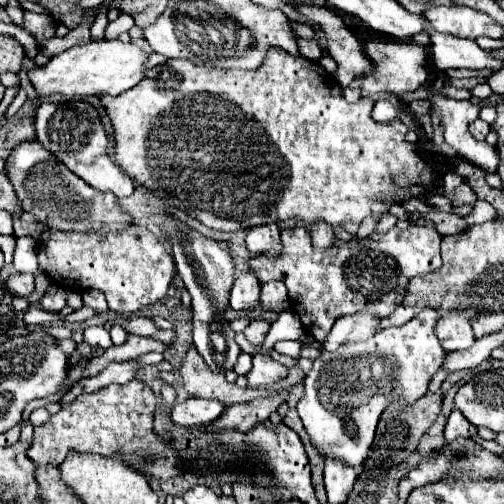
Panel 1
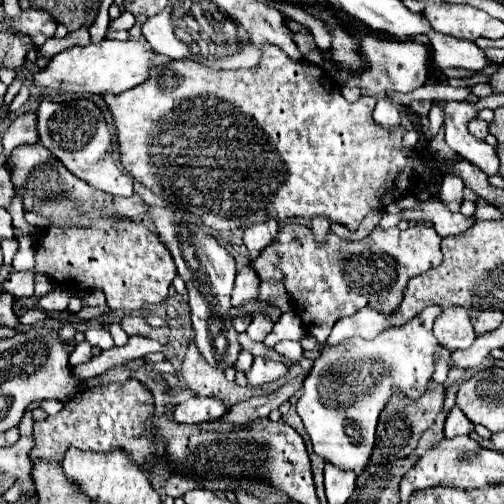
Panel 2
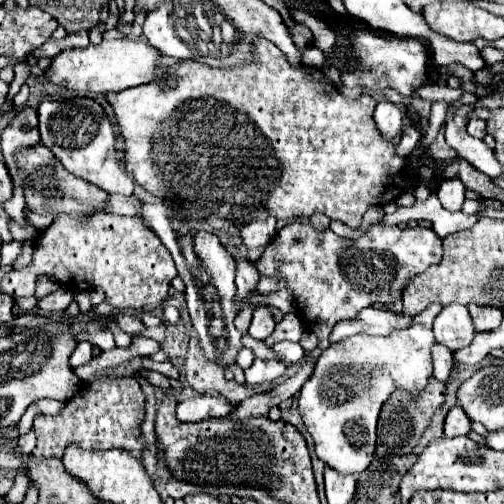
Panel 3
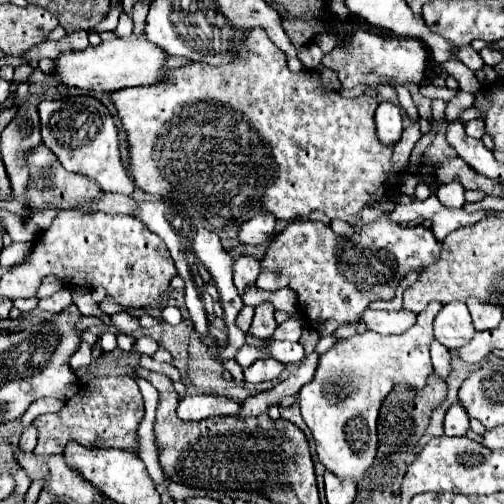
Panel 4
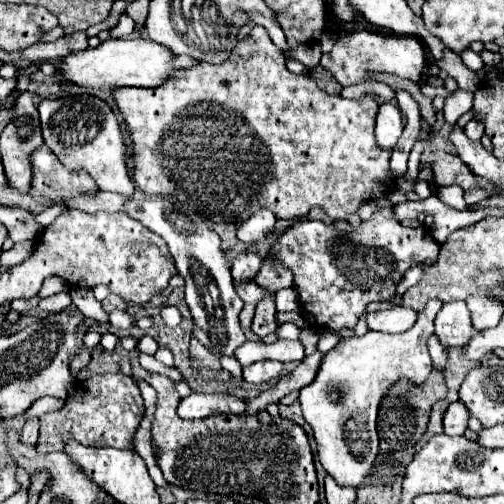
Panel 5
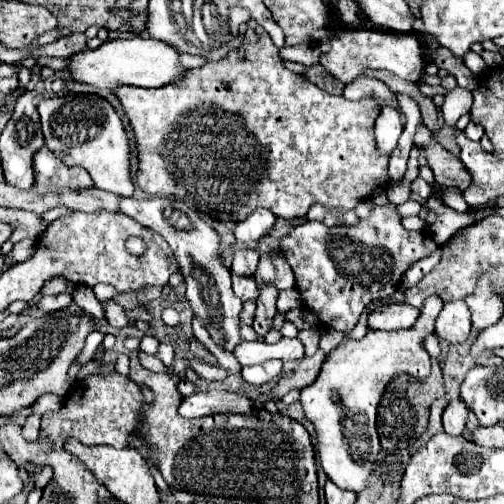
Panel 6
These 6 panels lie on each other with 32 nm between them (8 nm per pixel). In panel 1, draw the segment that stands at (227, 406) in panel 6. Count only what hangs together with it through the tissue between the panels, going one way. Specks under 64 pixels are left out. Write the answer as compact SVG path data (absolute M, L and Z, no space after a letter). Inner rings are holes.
M188 398L186 402L174 404L170 410L170 418L180 426L200 426L218 420L224 412L224 406L218 400L204 398Z

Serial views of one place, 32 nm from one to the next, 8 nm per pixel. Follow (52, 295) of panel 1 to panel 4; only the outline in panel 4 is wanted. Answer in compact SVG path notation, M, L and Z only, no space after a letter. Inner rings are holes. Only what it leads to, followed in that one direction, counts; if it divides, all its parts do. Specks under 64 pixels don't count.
M64 288L64 290L60 290L60 292L48 296L48 298L42 298L38 306L40 306L42 310L46 310L46 312L56 312L56 314L58 314L58 312L62 312L64 308L68 308L70 304L72 304L70 290Z

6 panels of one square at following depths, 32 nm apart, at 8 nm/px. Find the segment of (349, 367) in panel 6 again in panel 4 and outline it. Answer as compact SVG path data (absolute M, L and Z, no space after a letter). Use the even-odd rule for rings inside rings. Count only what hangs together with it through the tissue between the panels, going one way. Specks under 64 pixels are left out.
M430 302L426 310L418 314L416 324L396 336L366 332L338 340L334 348L320 356L314 380L300 390L298 402L302 418L312 430L318 460L340 480L352 480L354 484L358 484L364 472L372 466L378 450L378 410L392 386L404 382L414 390L424 388L426 378L432 372L428 352L434 338L432 322L440 308L440 302Z

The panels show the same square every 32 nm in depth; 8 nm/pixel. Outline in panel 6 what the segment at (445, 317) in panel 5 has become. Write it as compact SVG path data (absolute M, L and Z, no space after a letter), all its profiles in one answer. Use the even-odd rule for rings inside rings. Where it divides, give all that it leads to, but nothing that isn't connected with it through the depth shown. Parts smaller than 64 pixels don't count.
M446 302L436 320L436 334L446 342L464 342L472 330L466 302Z

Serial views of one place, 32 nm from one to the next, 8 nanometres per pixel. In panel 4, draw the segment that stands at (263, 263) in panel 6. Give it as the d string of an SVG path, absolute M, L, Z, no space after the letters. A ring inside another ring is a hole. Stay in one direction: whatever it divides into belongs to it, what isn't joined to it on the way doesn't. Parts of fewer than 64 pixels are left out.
M262 270L258 280L256 280L256 286L262 288L262 290L280 290L280 288L286 288L288 284L290 284L290 276L288 274L266 272L266 270Z

